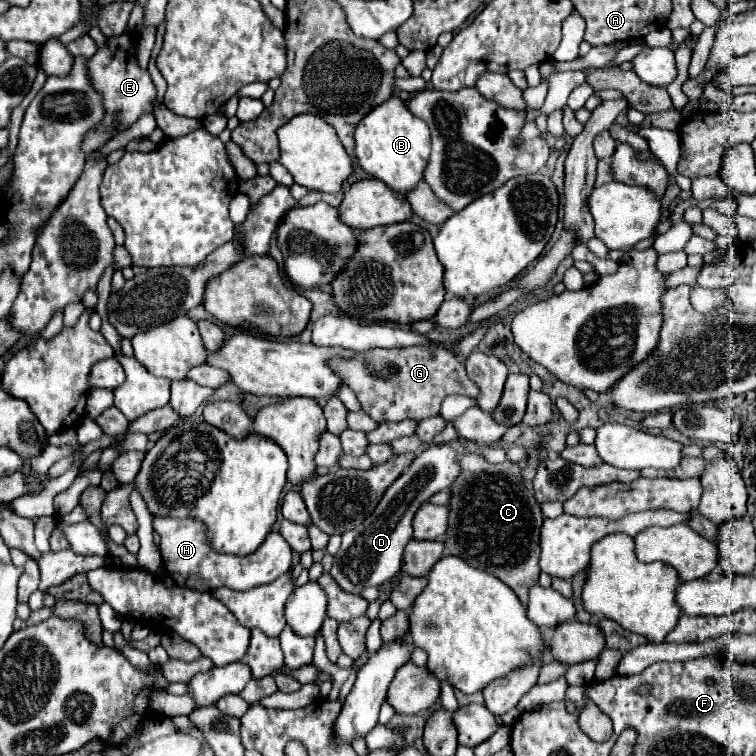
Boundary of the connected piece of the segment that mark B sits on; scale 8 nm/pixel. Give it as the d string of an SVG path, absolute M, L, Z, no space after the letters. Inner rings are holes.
M392 95L388 101L372 109L368 117L360 119L354 131L354 143L360 167L372 177L384 181L390 189L406 195L408 189L422 179L430 151L430 131L420 117L408 111L406 103L398 95Z

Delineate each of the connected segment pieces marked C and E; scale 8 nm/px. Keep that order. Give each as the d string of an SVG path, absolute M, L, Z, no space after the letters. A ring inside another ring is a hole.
M464 455L462 457L462 475L458 481L452 483L452 501L450 501L450 529L446 531L444 539L444 553L456 555L464 559L468 565L488 571L500 581L504 581L522 603L528 603L528 591L538 583L540 567L540 529L544 515L540 511L540 503L532 497L532 489L524 485L522 469L516 463L488 463L478 455Z
M128 35L120 37L108 37L108 41L98 49L94 57L88 59L88 77L94 87L102 95L104 105L104 119L86 133L82 141L82 151L88 155L102 147L106 141L110 141L114 135L128 129L132 123L138 121L140 111L152 111L154 99L156 99L156 87L148 73L148 69L142 69L136 59L136 43Z

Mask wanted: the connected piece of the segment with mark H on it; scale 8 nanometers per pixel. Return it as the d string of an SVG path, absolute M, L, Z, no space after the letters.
M154 517L154 531L160 535L162 561L176 585L192 587L196 591L214 591L218 587L230 587L236 591L246 591L256 585L272 583L276 577L292 567L292 549L286 545L284 537L276 531L268 533L264 545L260 545L250 555L226 555L210 547L206 537L206 527L202 521L186 517Z

